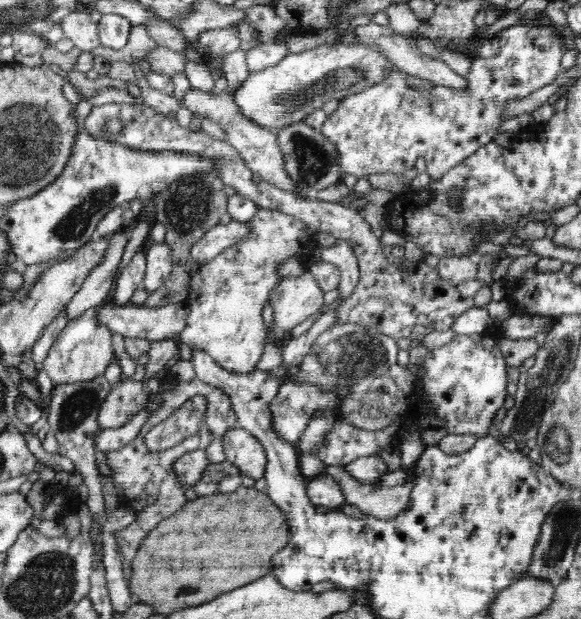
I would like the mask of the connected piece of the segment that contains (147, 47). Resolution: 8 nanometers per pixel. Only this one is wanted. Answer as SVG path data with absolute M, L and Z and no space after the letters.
M144 25L132 26L128 35L128 44L120 50L110 50L99 45L89 51L92 57L102 56L105 60L125 61L130 64L143 61L147 54L158 46L157 42L149 38Z

